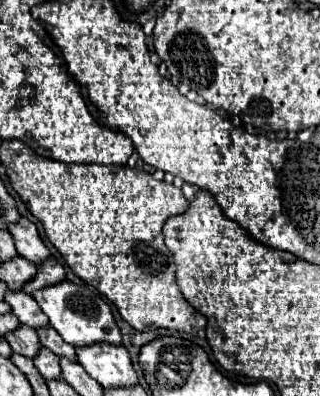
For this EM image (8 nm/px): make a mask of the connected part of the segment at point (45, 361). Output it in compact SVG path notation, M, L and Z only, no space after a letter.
M41 349L41 353L35 357L35 367L39 369L39 373L45 379L61 379L61 365L59 365L59 357L55 353L51 353L49 349Z

